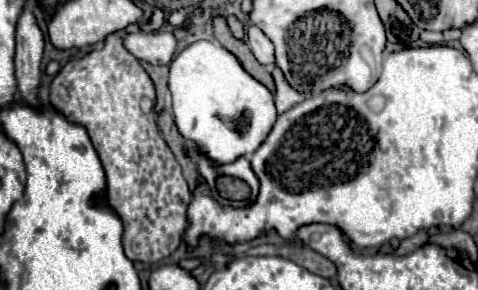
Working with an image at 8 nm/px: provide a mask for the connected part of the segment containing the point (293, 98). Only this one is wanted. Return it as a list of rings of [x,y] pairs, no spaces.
[[[275,65],[271,67],[271,75],[275,79],[275,85],[277,85],[277,91],[275,91],[275,105],[277,105],[277,113],[285,113],[287,109],[291,109],[293,105],[297,105],[299,101],[305,99],[303,93],[299,93],[297,89],[291,89],[291,85],[287,85],[285,77],[283,77],[283,71]]]

